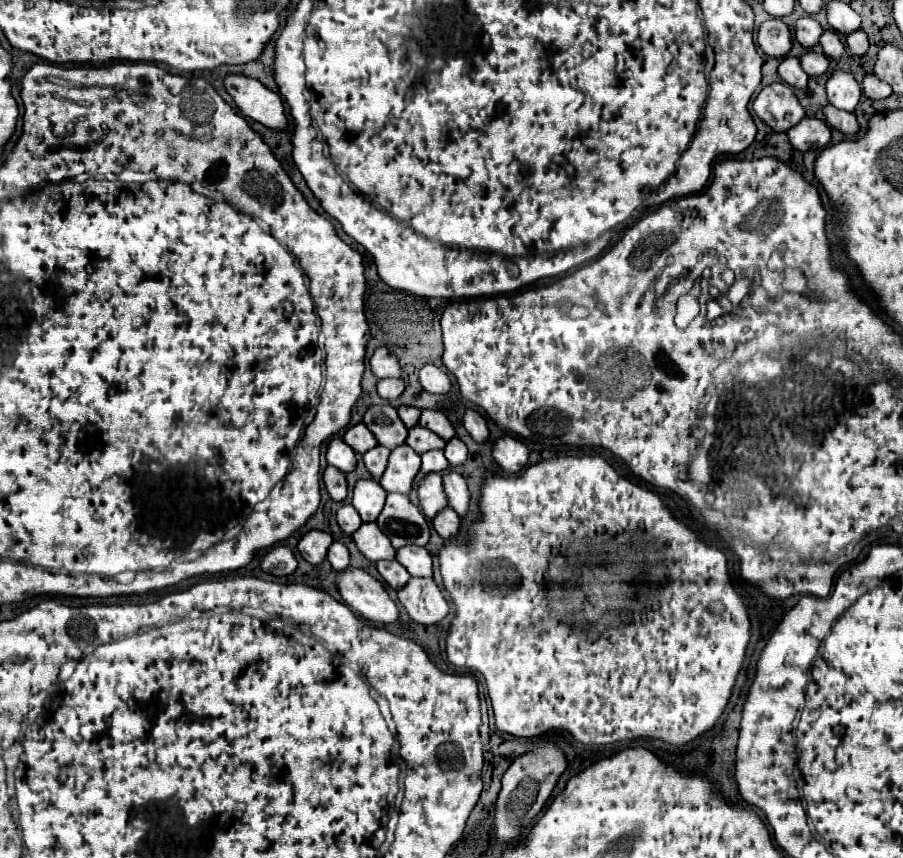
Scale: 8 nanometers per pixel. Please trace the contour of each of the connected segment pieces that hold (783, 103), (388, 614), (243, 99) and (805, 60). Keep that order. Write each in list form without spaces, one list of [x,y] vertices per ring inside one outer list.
[[[773,82],[763,88],[753,100],[753,110],[767,126],[777,132],[787,132],[805,116],[795,92],[785,82]]]
[[[349,566],[343,572],[337,572],[337,590],[343,596],[343,602],[365,620],[387,624],[399,618],[397,606],[383,584],[361,568]]]
[[[227,74],[225,76],[225,90],[235,100],[237,108],[243,116],[253,118],[269,128],[285,128],[287,116],[279,94],[265,88],[259,80]]]
[[[805,50],[801,54],[801,68],[805,68],[805,72],[815,78],[821,76],[827,68],[829,68],[829,58],[823,52],[815,52],[815,50]]]

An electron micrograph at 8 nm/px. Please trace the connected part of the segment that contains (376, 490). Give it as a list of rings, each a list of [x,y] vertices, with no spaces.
[[[357,480],[353,488],[353,506],[363,522],[377,520],[379,512],[383,510],[385,496],[387,492],[377,480]]]

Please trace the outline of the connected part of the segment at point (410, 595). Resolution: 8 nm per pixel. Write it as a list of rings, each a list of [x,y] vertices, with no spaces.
[[[409,578],[409,582],[397,590],[397,598],[409,618],[419,624],[435,624],[449,612],[449,606],[433,578]]]

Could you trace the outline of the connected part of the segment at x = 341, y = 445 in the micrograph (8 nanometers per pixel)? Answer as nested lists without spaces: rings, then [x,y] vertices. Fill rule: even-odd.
[[[331,438],[331,442],[327,444],[325,458],[327,458],[327,464],[339,468],[345,474],[355,470],[355,464],[357,464],[355,452],[341,438]]]

